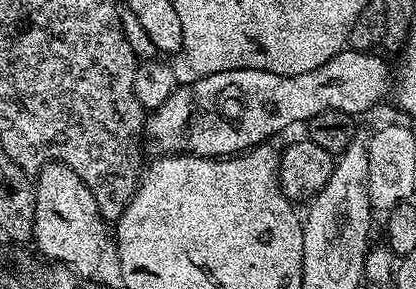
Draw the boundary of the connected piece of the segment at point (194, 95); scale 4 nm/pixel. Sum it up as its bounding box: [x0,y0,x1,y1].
[145,48,391,158]

